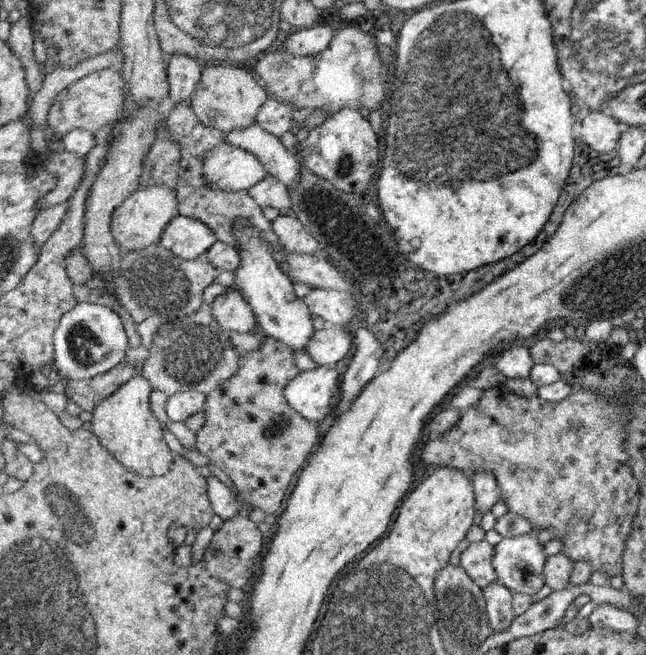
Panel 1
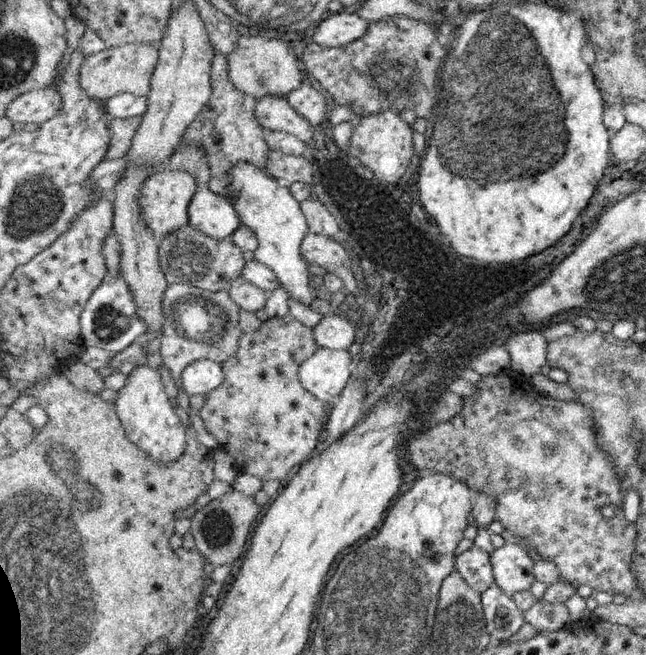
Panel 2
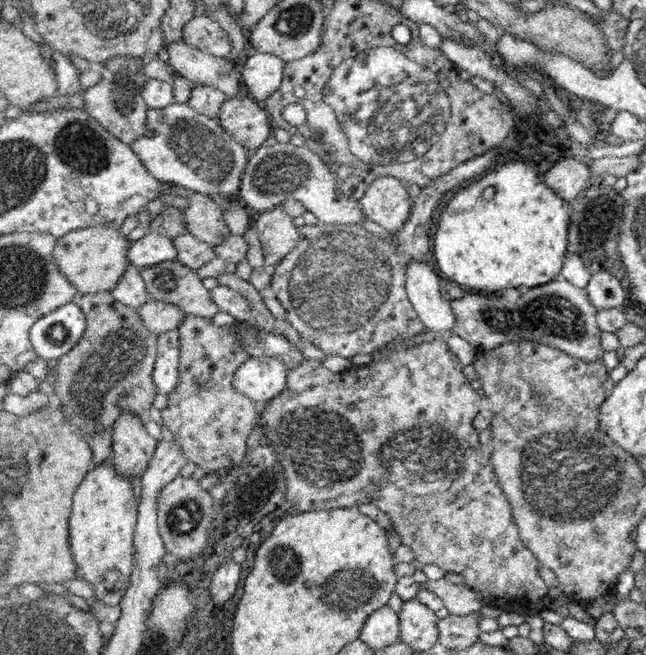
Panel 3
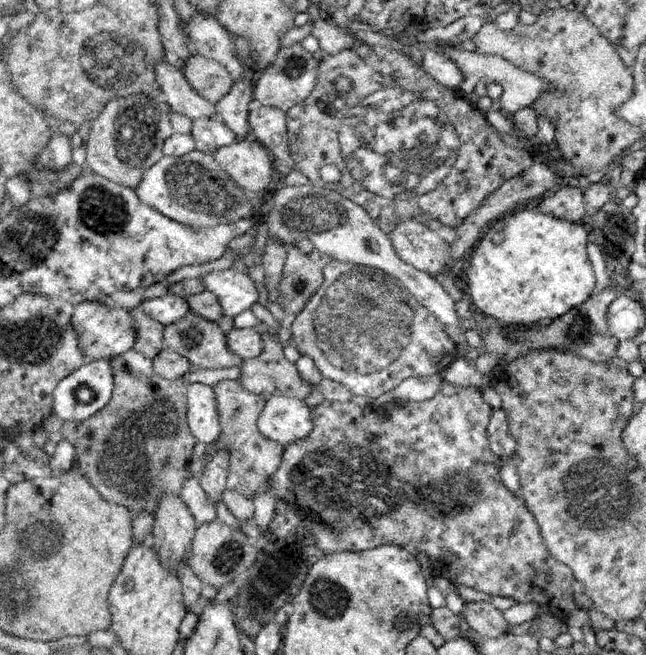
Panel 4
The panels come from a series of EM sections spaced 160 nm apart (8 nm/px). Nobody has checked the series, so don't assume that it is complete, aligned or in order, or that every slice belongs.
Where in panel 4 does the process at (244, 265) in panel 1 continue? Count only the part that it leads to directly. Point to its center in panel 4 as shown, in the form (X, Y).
(193, 190)

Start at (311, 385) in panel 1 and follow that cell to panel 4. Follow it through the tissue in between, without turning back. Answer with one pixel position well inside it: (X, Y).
(284, 420)

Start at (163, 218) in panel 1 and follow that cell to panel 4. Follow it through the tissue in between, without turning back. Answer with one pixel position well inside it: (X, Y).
(105, 332)

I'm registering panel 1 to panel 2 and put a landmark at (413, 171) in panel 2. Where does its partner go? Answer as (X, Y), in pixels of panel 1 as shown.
(381, 182)

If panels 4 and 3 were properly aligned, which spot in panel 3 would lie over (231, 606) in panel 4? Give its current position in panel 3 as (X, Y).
(185, 558)

